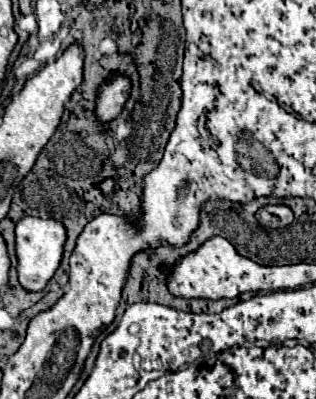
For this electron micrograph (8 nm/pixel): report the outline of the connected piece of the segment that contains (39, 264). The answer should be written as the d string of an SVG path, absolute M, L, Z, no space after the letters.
M24 216L16 224L18 280L26 290L38 292L48 284L48 280L54 276L54 272L60 266L60 260L64 254L64 242L66 242L66 226L54 218L44 220L44 218L36 218L36 216Z

